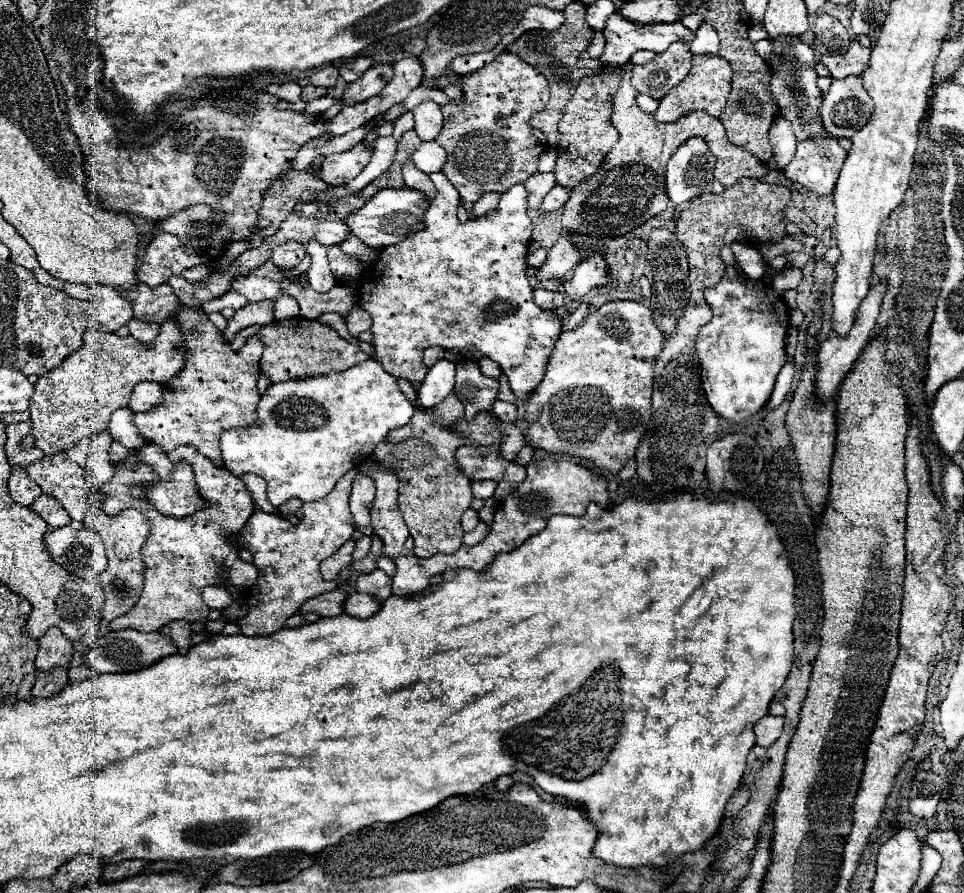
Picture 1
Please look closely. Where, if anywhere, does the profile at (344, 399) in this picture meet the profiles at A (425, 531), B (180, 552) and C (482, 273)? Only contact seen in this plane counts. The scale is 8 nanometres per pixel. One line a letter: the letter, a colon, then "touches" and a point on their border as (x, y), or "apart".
A: touches (392, 430)
B: touches (230, 472)
C: touches (384, 368)

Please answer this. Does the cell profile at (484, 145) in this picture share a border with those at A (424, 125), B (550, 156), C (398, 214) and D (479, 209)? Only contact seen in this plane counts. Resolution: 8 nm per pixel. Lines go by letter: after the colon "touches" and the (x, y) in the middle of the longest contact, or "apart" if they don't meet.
A: touches (442, 122)
B: touches (538, 158)
C: apart
D: touches (485, 193)

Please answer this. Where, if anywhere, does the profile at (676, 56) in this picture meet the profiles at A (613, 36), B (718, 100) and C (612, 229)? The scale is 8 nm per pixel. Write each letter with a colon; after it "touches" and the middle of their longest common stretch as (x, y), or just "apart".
A: touches (672, 43)
B: touches (681, 81)
C: touches (630, 81)

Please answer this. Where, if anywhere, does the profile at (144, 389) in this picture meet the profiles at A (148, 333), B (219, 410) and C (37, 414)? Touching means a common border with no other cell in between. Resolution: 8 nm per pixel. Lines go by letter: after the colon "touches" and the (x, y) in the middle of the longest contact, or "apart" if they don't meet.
A: apart
B: touches (155, 405)
C: touches (139, 383)

